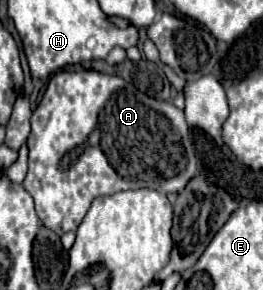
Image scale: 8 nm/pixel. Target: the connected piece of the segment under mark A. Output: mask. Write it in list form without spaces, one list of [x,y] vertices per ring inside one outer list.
[[[59,70],[53,74],[53,78],[47,84],[47,90],[39,102],[39,106],[33,112],[31,118],[31,136],[27,140],[27,148],[29,148],[29,172],[27,178],[23,182],[23,188],[33,196],[35,200],[35,212],[39,216],[39,220],[43,222],[43,226],[49,226],[55,234],[63,234],[69,230],[77,230],[77,226],[81,224],[81,220],[85,218],[93,198],[103,196],[103,194],[115,194],[121,190],[137,190],[137,188],[153,188],[161,194],[167,192],[179,192],[185,188],[185,182],[189,182],[189,178],[195,176],[195,166],[197,166],[197,158],[195,158],[195,150],[191,144],[191,134],[189,134],[189,126],[185,122],[185,114],[183,110],[179,110],[173,102],[165,102],[165,100],[157,100],[151,98],[143,92],[139,92],[133,84],[125,82],[119,76],[113,74],[103,74],[97,70]]]

